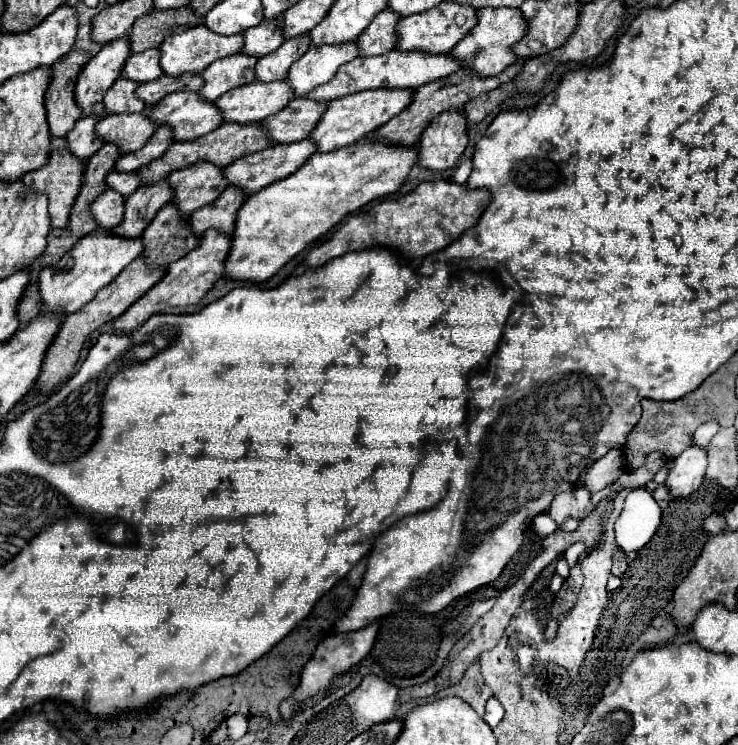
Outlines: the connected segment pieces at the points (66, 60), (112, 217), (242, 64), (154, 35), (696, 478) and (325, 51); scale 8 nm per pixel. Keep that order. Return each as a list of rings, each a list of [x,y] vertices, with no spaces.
[[[74,50],[66,56],[62,56],[52,66],[52,82],[46,92],[46,112],[48,112],[48,124],[52,136],[66,136],[76,120],[82,116],[76,100],[74,100],[74,86],[76,76],[80,74],[80,68],[90,60],[86,52]]]
[[[106,190],[92,204],[92,214],[102,228],[114,228],[124,218],[124,196],[114,190]]]
[[[236,54],[224,60],[216,60],[212,66],[208,66],[202,74],[206,78],[206,86],[200,90],[200,96],[204,100],[218,100],[224,92],[238,88],[242,84],[254,82],[254,66],[256,66],[256,56],[248,54]]]
[[[188,6],[172,10],[154,10],[148,16],[138,18],[130,30],[132,54],[144,52],[148,48],[160,48],[166,36],[188,30],[194,26],[194,22],[198,26],[204,20],[200,20]]]
[[[690,446],[678,458],[672,460],[664,486],[674,500],[688,498],[692,492],[700,488],[708,466],[706,458],[708,456],[704,450],[700,450],[698,446]]]
[[[356,42],[312,46],[292,64],[286,80],[294,88],[296,96],[306,96],[314,86],[328,82],[342,64],[354,60],[358,54]]]

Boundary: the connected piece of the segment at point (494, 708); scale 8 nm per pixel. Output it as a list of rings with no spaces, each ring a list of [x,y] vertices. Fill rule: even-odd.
[[[492,696],[492,698],[488,700],[488,704],[486,704],[486,716],[484,716],[484,720],[486,720],[486,724],[490,724],[492,728],[496,728],[502,718],[504,718],[504,708],[502,708],[502,704],[498,702],[498,698]]]

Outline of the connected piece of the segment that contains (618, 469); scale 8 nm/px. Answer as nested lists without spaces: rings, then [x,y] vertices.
[[[610,450],[606,456],[596,460],[586,474],[586,488],[596,494],[598,490],[610,486],[622,474],[622,454],[620,450]]]

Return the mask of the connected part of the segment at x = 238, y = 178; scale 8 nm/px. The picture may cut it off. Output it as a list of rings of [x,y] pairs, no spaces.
[[[308,138],[298,140],[294,144],[274,144],[266,150],[262,150],[262,152],[248,154],[248,156],[236,160],[234,164],[226,166],[224,176],[230,184],[242,186],[242,190],[250,196],[250,194],[254,194],[254,192],[258,192],[258,190],[262,190],[262,188],[266,188],[266,186],[270,186],[278,180],[284,180],[290,174],[294,174],[314,152],[316,152],[316,144],[312,144],[312,140],[308,140]]]

